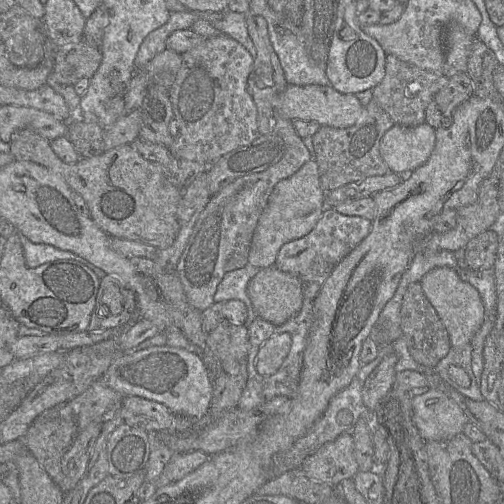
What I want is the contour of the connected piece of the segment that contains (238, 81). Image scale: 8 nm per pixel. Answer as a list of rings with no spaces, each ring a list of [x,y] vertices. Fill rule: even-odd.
[[[225,34],[207,38],[182,54],[181,66],[169,89],[174,113],[170,131],[175,137],[169,149],[176,158],[209,166],[260,135],[257,107],[247,82],[253,62],[248,50]]]

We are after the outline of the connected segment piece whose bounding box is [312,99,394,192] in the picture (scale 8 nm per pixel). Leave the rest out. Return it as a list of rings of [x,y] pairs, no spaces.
[[[372,99],[354,125],[346,128],[321,126],[312,139],[324,192],[390,172],[380,154],[380,141],[393,125],[388,114]]]

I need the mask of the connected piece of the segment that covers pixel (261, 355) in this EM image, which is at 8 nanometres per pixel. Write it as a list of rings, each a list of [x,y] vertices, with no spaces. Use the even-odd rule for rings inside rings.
[[[283,333],[273,335],[260,347],[255,366],[260,375],[272,375],[277,372],[291,346],[289,335]]]

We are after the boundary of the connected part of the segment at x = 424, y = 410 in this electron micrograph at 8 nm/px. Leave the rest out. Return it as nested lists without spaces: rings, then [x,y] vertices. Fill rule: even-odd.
[[[428,387],[428,390],[412,398],[412,420],[421,437],[426,441],[444,441],[462,433],[469,421],[459,405],[445,392],[437,388]]]

